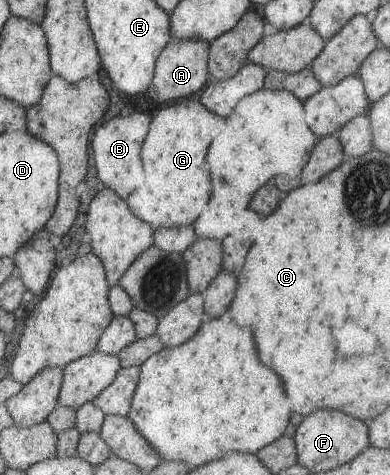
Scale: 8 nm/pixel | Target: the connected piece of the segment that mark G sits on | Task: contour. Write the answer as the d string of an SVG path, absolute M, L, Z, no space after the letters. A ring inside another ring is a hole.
M193 98L159 108L149 123L140 148L144 182L124 200L131 214L149 224L153 230L191 226L197 214L205 210L205 202L209 202L209 168L205 166L205 158L209 158L209 142L213 142L213 134L217 134L221 126L225 126L225 117L217 116Z

